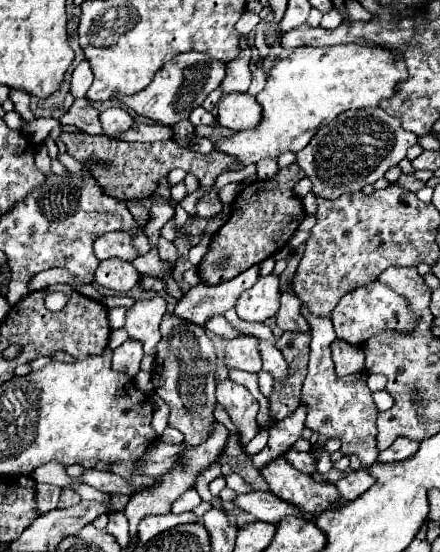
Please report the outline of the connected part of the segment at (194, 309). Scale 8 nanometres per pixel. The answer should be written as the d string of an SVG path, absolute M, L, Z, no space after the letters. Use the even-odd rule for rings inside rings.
M252 266L232 280L226 280L214 286L198 284L184 294L184 298L176 304L172 314L202 326L202 322L210 318L210 314L224 314L226 310L234 308L238 294L250 288L256 280L258 280L258 266Z

